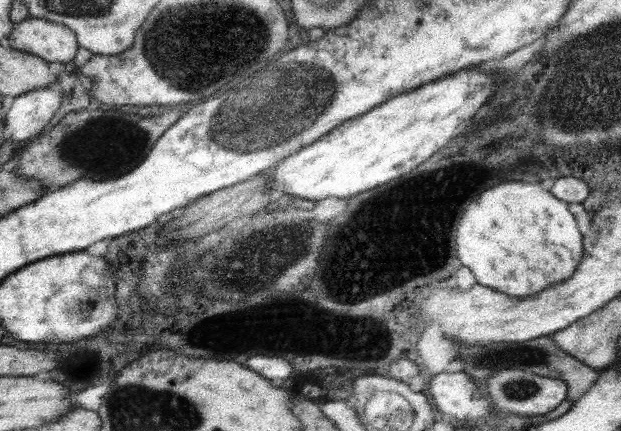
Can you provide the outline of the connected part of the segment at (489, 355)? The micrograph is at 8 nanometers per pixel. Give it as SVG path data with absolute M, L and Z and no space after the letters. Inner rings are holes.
M540 336L522 343L512 342L500 342L490 343L488 347L476 347L476 345L464 345L463 343L454 343L455 348L458 345L462 345L460 349L460 355L458 359L464 361L464 373L466 375L472 375L470 377L476 384L478 384L483 391L485 385L485 379L493 374L494 371L500 368L516 368L521 370L528 370L534 373L534 375L540 377L548 377L552 379L562 379L567 384L567 399L571 405L576 400L583 397L584 393L587 393L593 386L593 383L599 379L599 371L588 367L587 364L583 364L580 360L568 355L564 350L554 343L553 339L549 336Z

